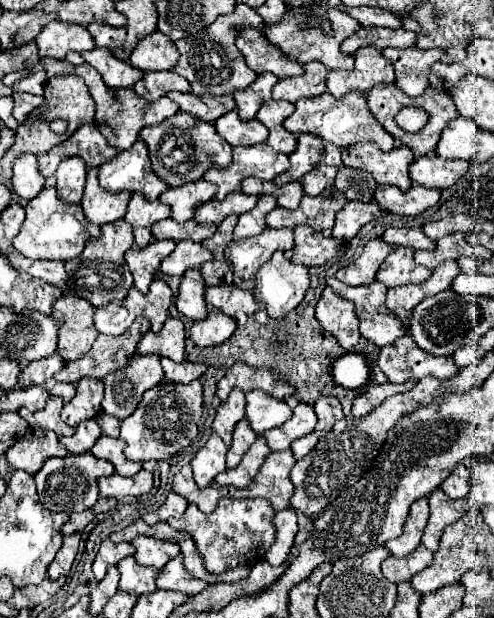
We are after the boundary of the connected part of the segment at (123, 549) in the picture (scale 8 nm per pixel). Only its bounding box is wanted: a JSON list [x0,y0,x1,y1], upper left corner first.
[93,538,135,580]

